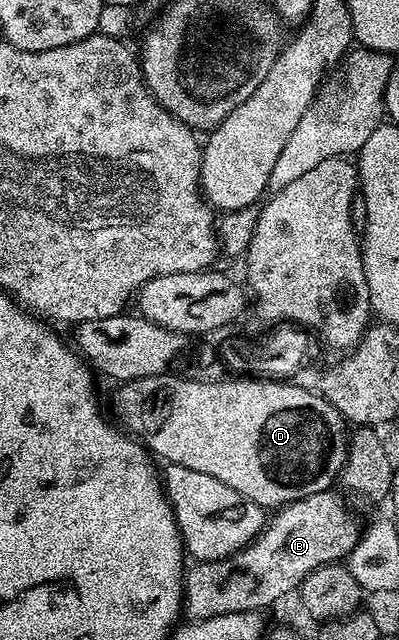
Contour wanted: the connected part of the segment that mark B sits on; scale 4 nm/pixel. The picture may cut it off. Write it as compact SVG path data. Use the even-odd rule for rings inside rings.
M330 490L285 504L266 519L261 533L247 547L222 560L194 563L183 576L184 615L196 622L235 612L261 612L271 607L276 600L283 599L288 592L296 593L307 574L311 574L319 566L344 561L349 552L355 550L363 531L363 524L353 517L353 512L345 505L344 499L346 497L340 491Z

